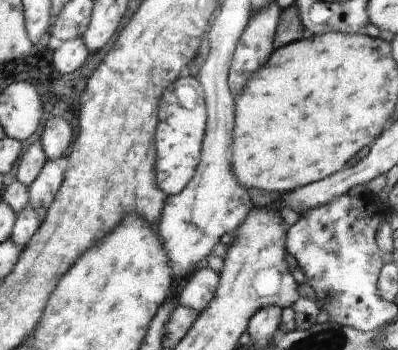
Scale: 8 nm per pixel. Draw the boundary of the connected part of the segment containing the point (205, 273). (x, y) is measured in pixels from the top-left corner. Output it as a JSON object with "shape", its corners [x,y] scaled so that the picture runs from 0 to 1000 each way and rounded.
{"shape":[[[530,763],[505,766],[487,783],[480,783],[480,791],[465,806],[462,817],[452,823],[447,869],[485,880],[503,897],[523,874],[530,851],[538,851],[548,814],[550,780]]]}

